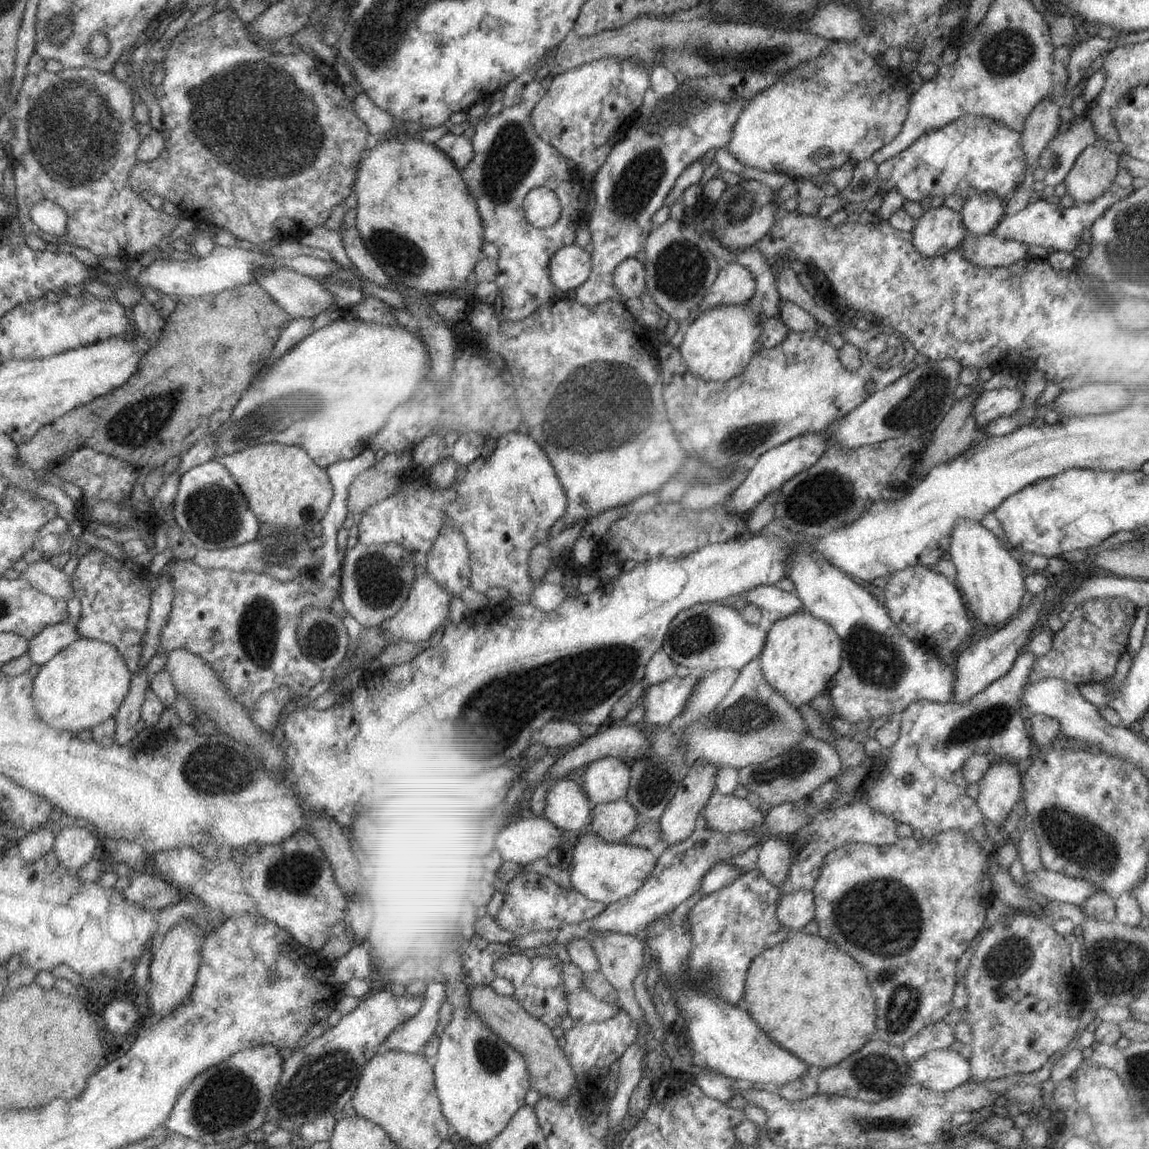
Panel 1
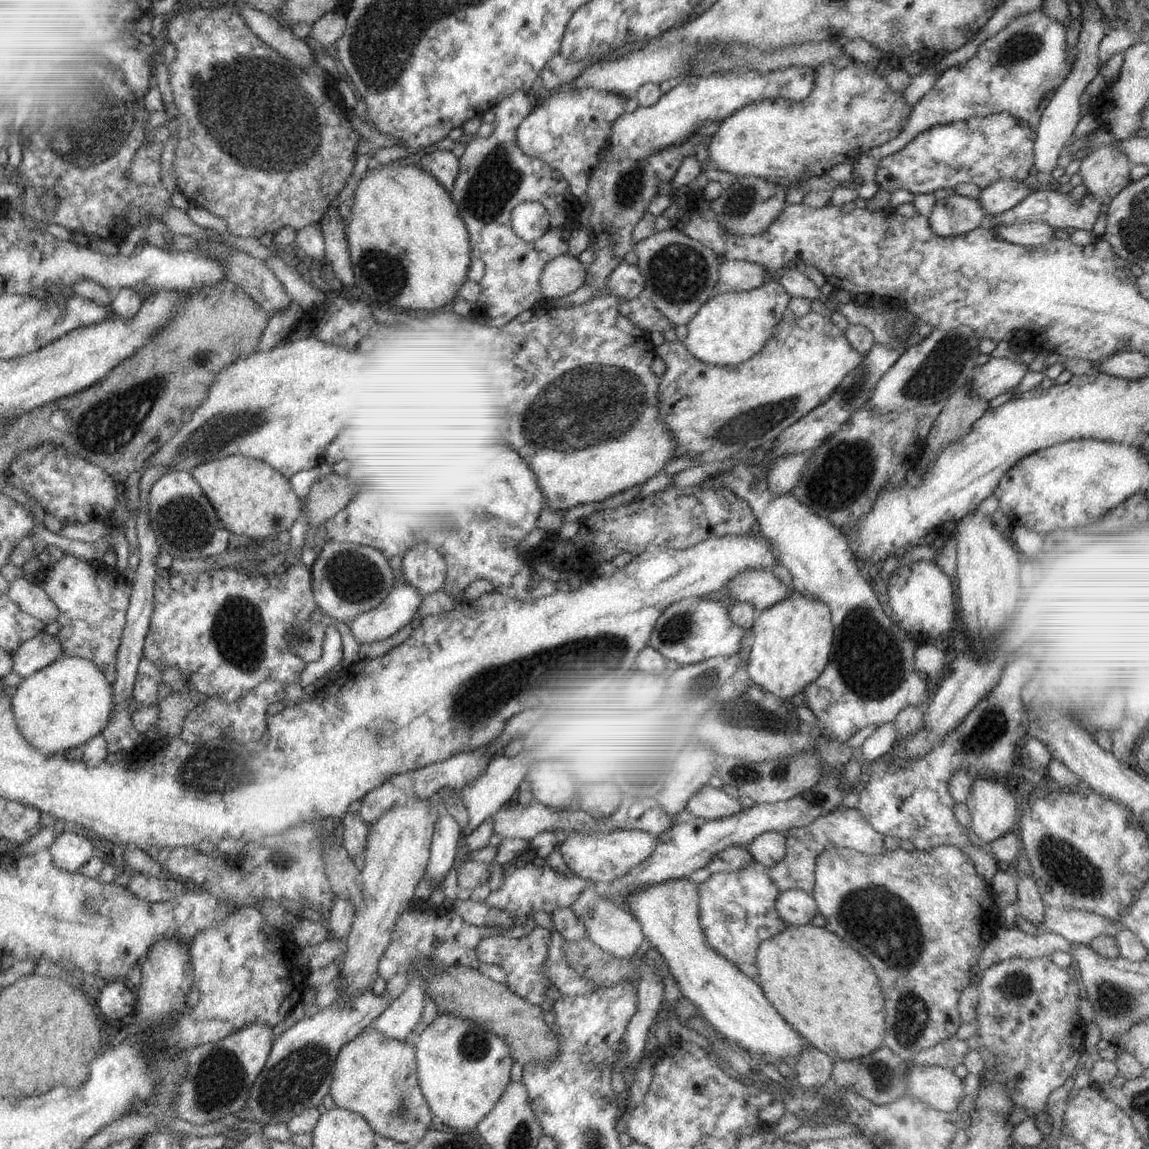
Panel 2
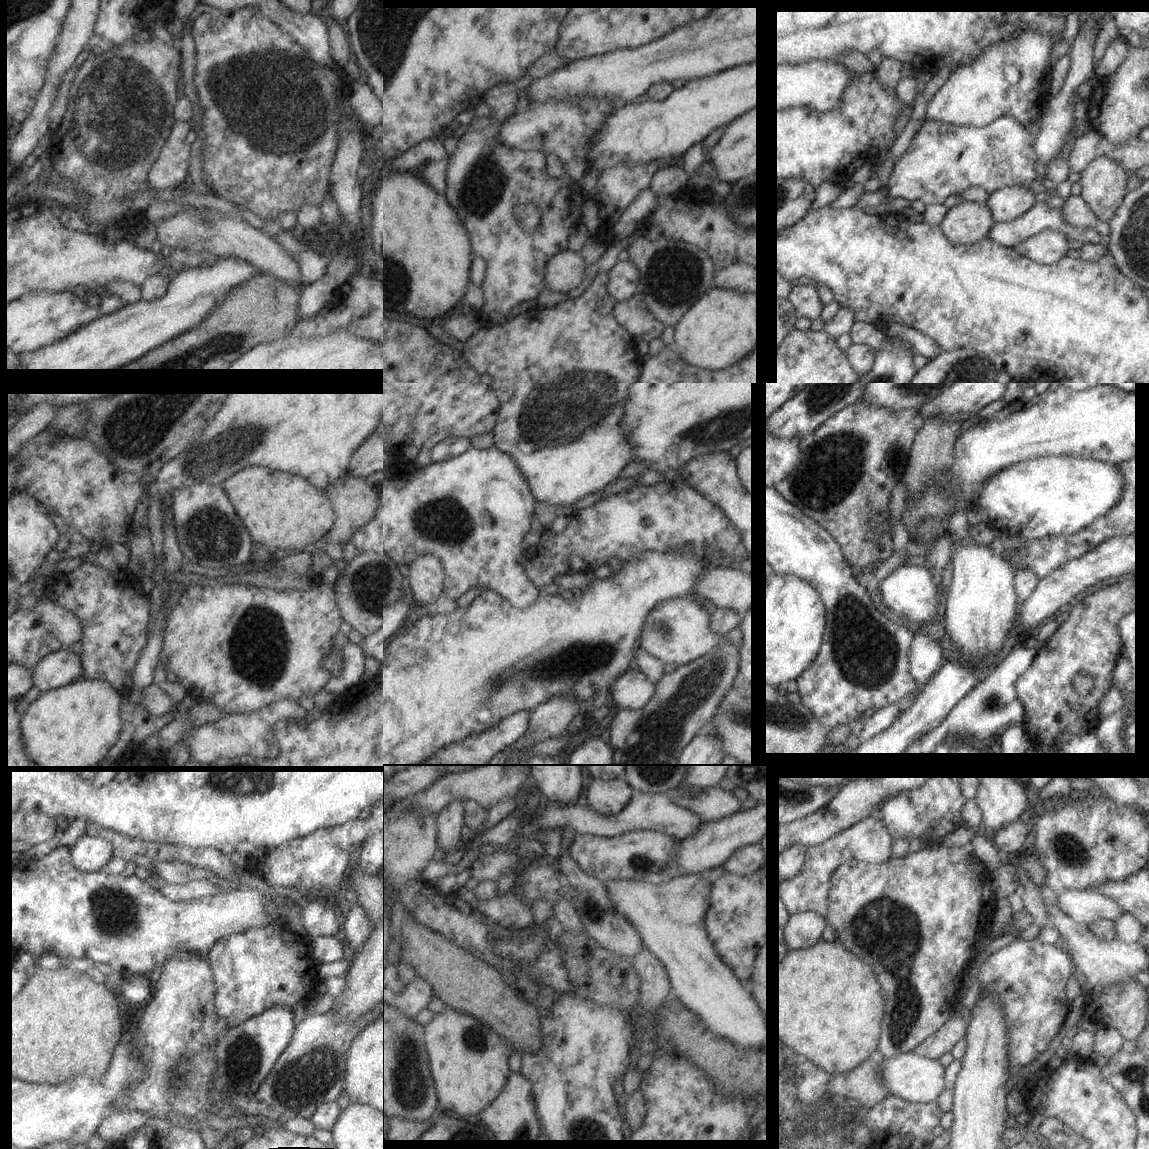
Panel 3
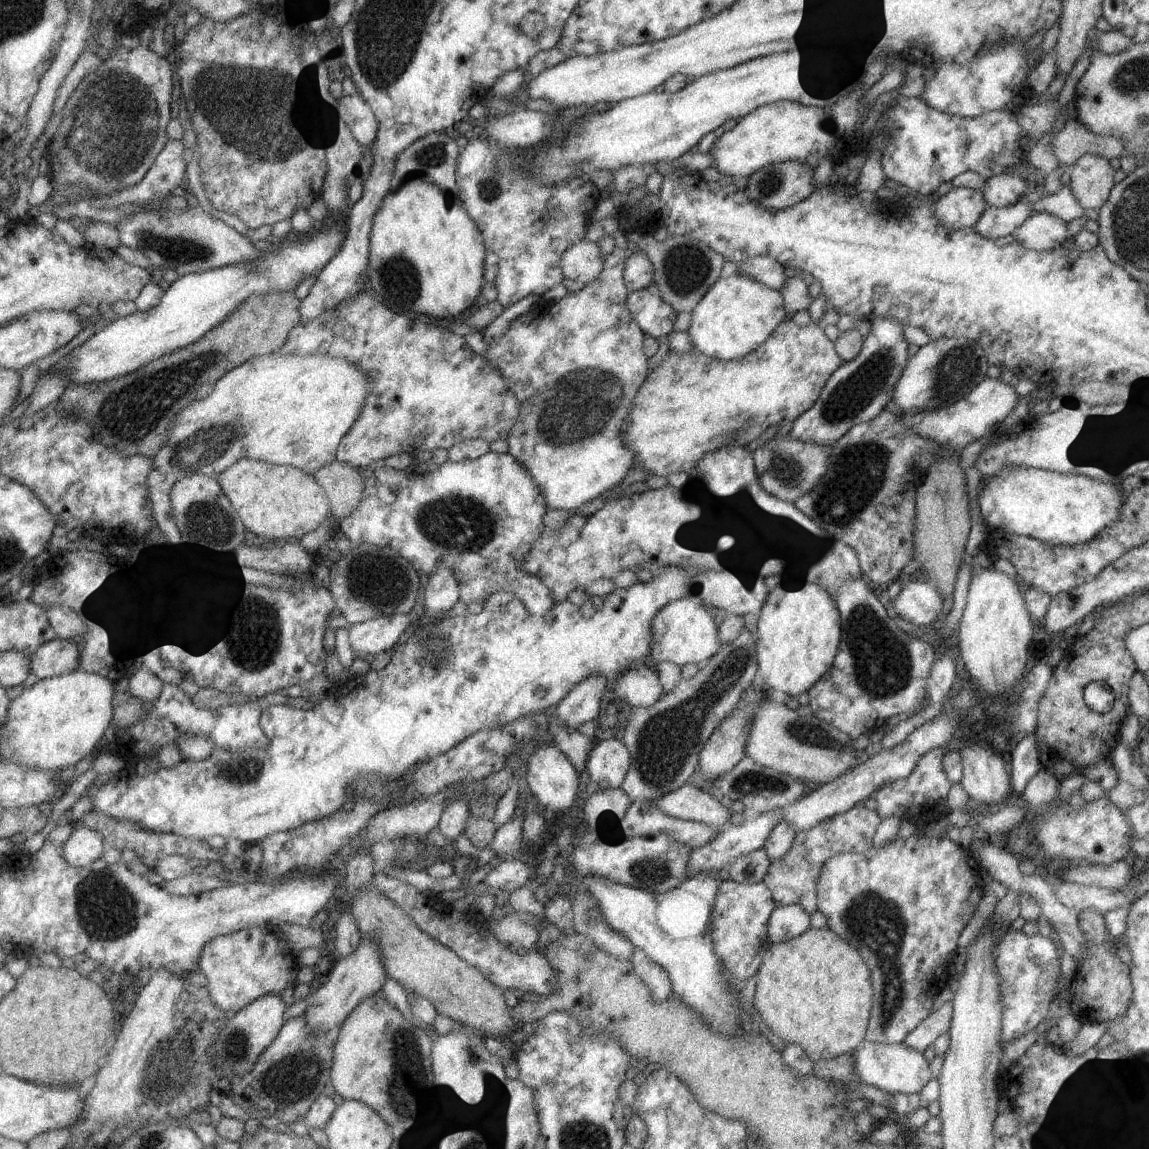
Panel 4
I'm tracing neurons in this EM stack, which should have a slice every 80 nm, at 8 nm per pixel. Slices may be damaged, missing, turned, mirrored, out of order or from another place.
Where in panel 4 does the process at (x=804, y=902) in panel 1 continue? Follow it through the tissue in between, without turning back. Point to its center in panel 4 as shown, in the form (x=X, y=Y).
(x=786, y=922)

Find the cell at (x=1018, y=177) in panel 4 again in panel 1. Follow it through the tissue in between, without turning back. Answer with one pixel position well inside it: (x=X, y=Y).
(x=981, y=213)

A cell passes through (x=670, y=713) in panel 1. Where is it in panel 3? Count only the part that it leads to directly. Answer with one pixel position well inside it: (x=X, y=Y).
(x=632, y=690)

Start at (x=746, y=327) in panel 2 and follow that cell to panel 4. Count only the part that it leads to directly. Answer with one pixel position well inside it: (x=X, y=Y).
(x=730, y=321)

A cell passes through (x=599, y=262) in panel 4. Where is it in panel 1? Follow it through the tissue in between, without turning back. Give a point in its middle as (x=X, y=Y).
(x=570, y=267)

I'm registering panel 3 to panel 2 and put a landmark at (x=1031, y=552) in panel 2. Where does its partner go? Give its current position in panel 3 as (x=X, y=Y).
(x=1026, y=559)

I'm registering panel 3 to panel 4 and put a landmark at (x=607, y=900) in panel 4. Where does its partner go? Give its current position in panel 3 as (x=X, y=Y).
(x=608, y=890)

